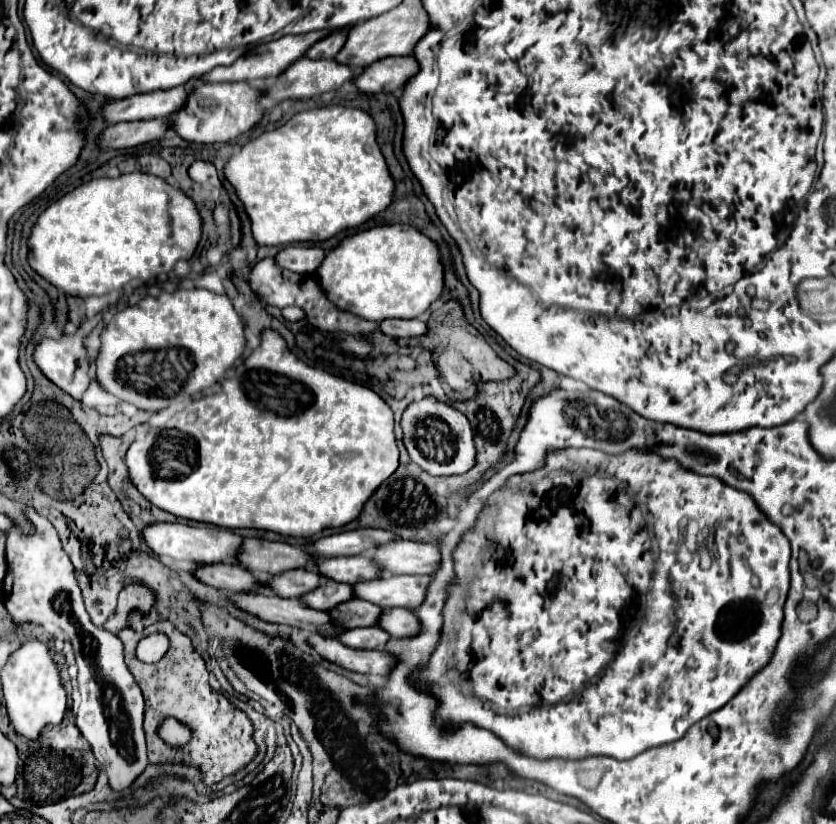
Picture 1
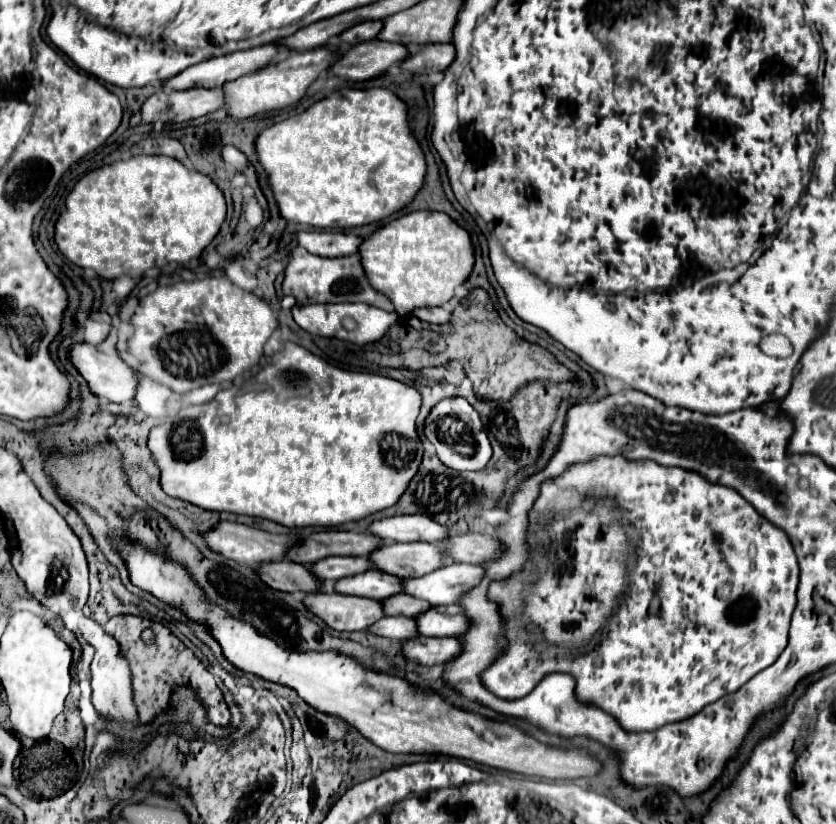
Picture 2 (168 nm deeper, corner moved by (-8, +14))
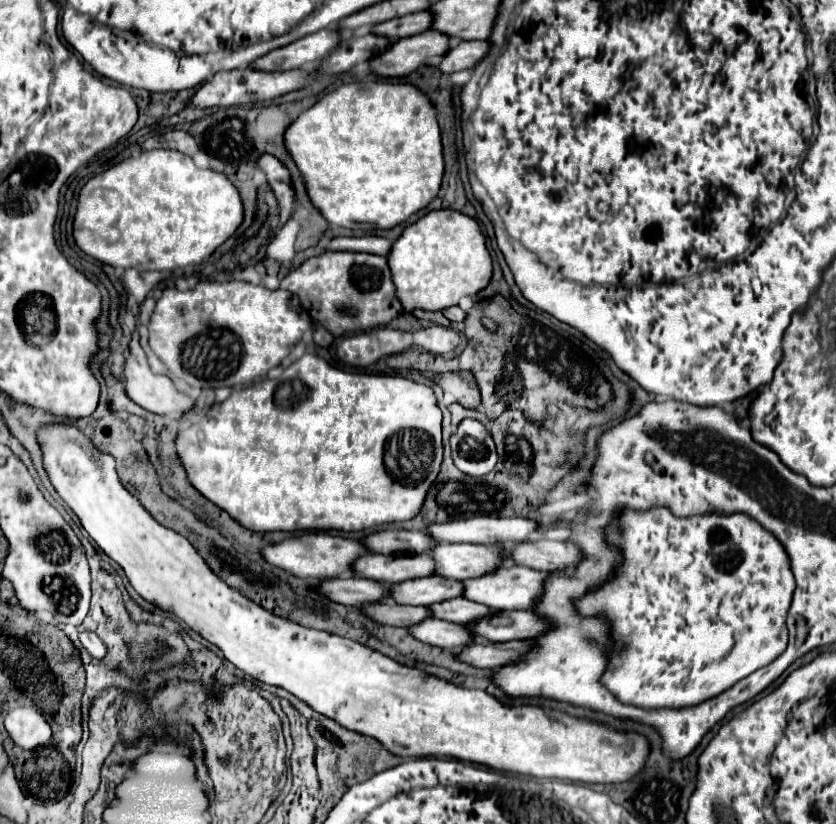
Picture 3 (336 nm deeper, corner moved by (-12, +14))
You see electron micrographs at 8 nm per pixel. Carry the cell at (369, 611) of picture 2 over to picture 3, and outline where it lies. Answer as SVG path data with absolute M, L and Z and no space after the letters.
M391 600L387 602L379 602L379 604L369 604L361 608L371 620L379 622L379 624L387 624L387 626L415 626L423 620L433 618L431 608L425 606L405 606L405 604L395 604Z

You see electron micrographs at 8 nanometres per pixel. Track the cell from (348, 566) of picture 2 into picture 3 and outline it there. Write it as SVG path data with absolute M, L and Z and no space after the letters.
M369 554L361 556L355 562L355 572L390 588L405 580L433 576L435 560L431 560L431 554L401 554L401 556Z

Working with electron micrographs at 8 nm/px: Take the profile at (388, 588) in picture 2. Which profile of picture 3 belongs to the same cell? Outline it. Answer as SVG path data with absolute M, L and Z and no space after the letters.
M429 576L407 580L395 588L391 588L391 596L399 604L415 604L415 606L431 606L441 600L451 600L463 596L461 580L447 580L443 576Z

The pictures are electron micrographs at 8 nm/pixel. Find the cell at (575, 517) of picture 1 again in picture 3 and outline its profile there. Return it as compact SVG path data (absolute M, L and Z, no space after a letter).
M653 508L649 512L625 512L615 526L623 526L623 534L617 532L617 528L607 530L607 538L621 546L625 552L625 564L621 566L619 574L613 578L613 582L605 584L593 594L587 594L583 600L577 602L577 610L583 616L607 616L611 620L613 638L617 642L617 648L609 652L611 664L609 670L603 676L603 684L625 704L637 704L641 708L685 708L695 706L699 702L705 702L723 690L731 688L741 678L749 676L751 672L767 666L773 662L785 648L787 648L787 626L785 618L791 606L793 590L795 590L795 578L789 566L789 556L783 552L783 546L779 546L779 540L763 530L755 520L749 516L691 516L691 518L677 518L667 508Z

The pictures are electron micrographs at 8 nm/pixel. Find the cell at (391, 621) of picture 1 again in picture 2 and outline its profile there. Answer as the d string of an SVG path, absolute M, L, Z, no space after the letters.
M435 606L415 616L421 636L459 636L467 630L467 620L459 606Z

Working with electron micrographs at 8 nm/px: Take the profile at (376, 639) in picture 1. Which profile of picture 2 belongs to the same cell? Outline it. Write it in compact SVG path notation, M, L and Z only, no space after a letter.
M385 616L383 620L377 620L371 628L367 628L367 632L375 634L375 636L399 640L399 642L417 636L415 620L411 620L407 616Z

